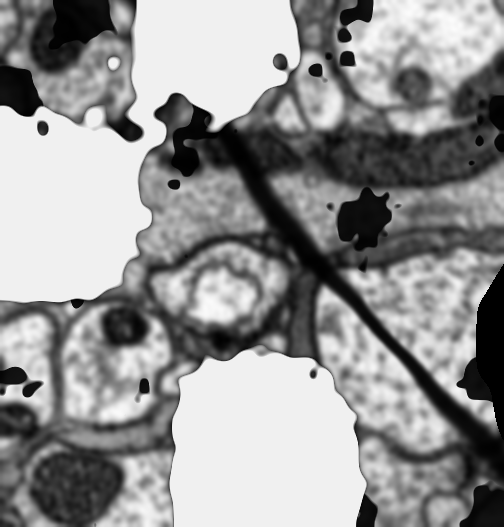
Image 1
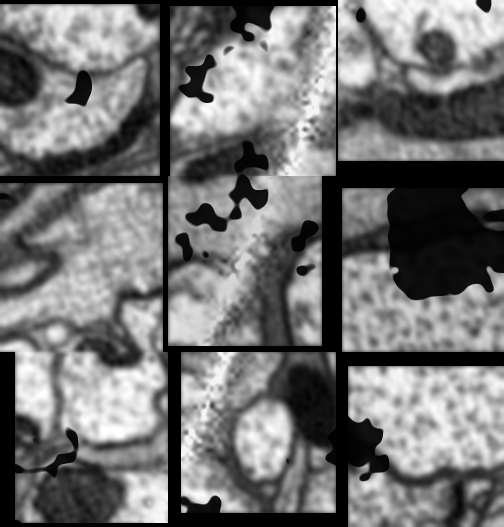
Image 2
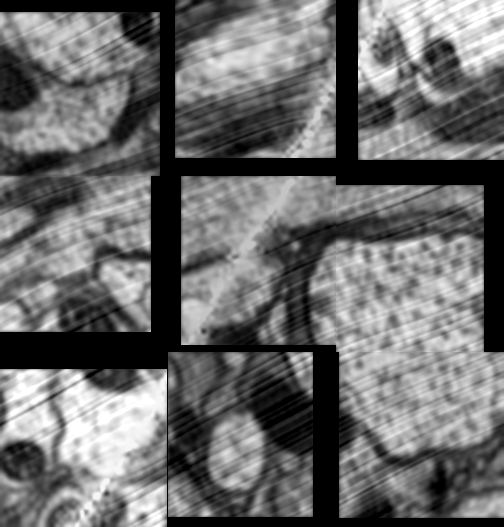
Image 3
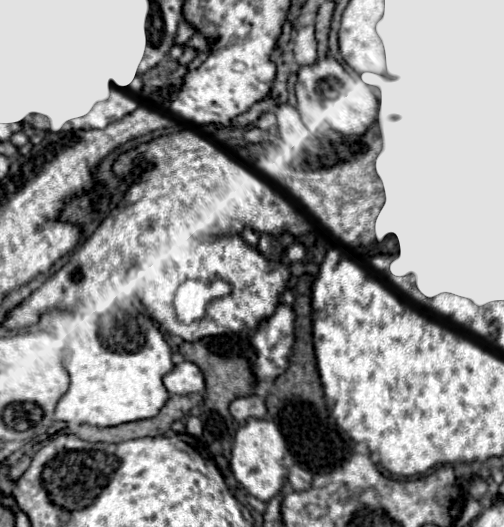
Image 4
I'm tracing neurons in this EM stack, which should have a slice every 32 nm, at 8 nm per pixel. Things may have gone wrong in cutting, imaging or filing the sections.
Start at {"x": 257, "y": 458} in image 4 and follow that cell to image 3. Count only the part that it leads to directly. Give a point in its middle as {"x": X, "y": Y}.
{"x": 237, "y": 457}

